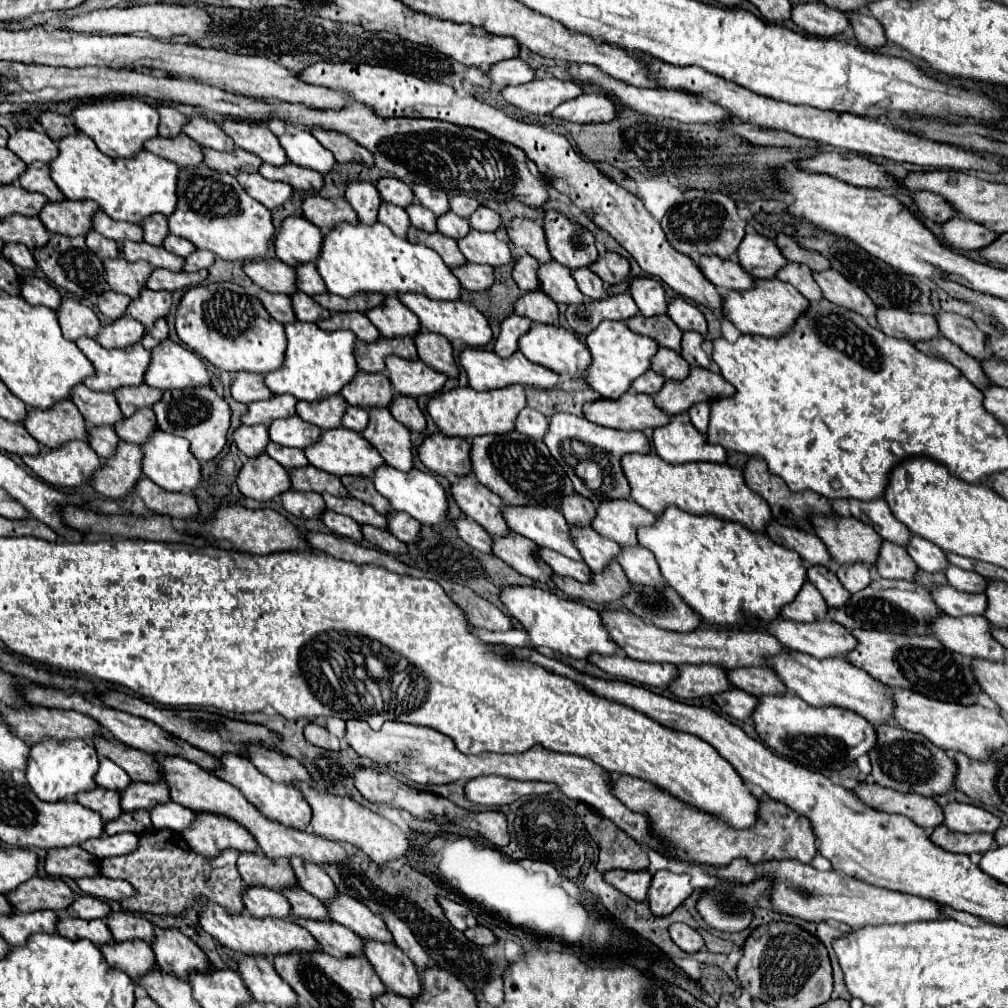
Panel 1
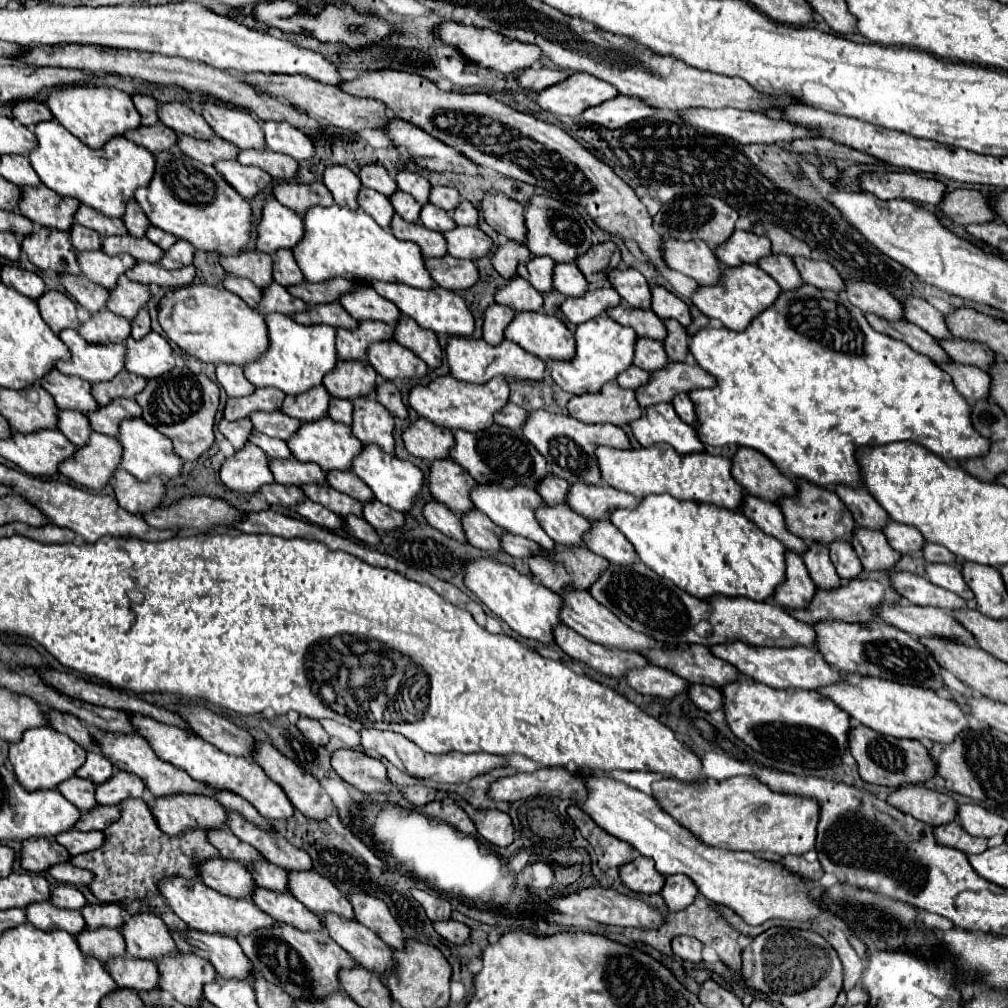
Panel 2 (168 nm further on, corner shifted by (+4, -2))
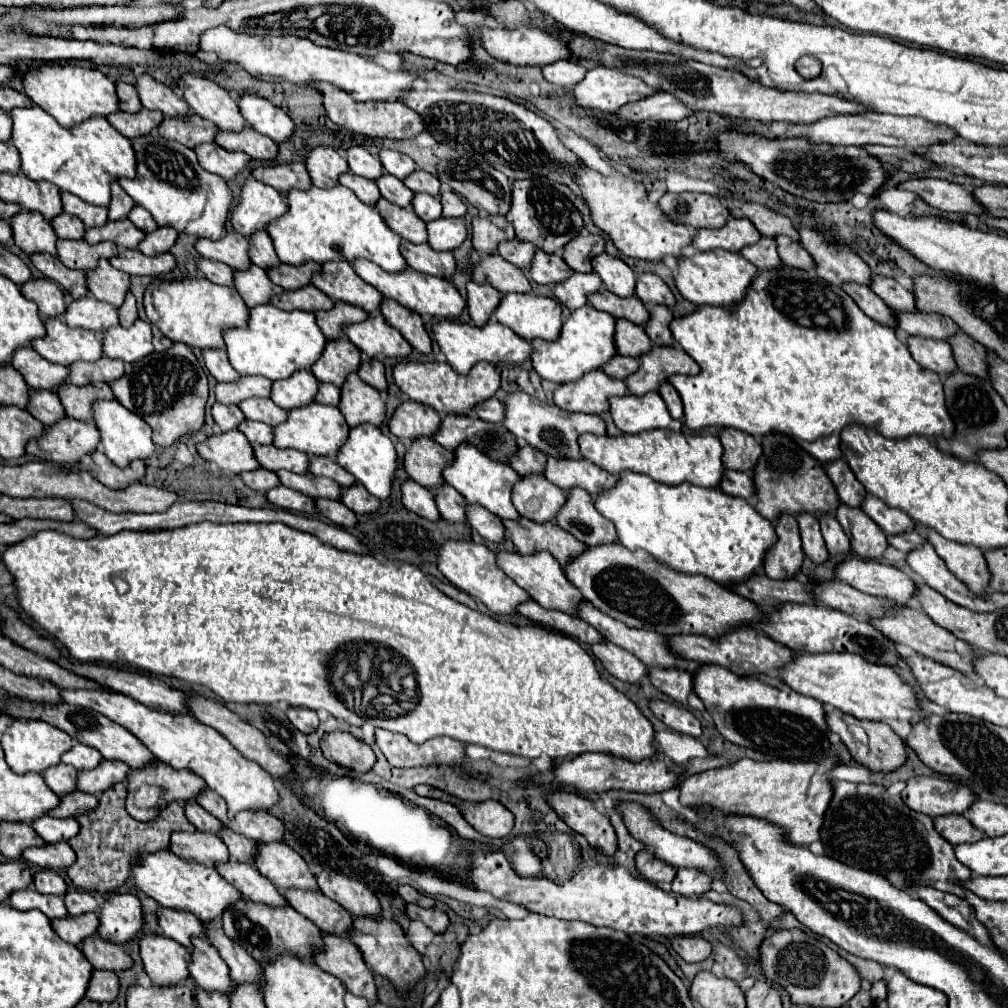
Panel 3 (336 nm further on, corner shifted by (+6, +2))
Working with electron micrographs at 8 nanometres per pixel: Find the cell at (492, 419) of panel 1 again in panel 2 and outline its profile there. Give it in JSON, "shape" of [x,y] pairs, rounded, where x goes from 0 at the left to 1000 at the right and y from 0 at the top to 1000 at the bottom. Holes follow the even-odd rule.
{"shape":[[[438,373],[425,381],[411,383],[407,387],[405,399],[417,413],[438,425],[476,429],[490,421],[490,411],[504,401],[504,391],[506,391],[504,379],[498,373],[482,381],[464,381],[464,379],[454,379],[448,373]]]}

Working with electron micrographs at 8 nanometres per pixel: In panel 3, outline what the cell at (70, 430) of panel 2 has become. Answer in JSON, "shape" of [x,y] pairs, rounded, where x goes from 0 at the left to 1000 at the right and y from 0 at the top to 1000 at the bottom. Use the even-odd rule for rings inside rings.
{"shape":[[[30,385],[30,397],[26,407],[40,417],[44,423],[56,421],[56,417],[63,415],[63,405],[60,401],[60,397],[56,397],[54,389],[48,387],[32,387]]]}

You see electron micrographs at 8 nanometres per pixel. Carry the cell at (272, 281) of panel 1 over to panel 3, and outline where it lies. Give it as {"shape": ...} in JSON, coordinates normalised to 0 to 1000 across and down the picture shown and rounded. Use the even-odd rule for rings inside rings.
{"shape":[[[232,228],[224,230],[218,238],[196,236],[192,246],[196,248],[198,254],[222,260],[222,262],[226,262],[232,268],[242,268],[248,262],[246,236],[242,236],[240,232],[236,232]]]}

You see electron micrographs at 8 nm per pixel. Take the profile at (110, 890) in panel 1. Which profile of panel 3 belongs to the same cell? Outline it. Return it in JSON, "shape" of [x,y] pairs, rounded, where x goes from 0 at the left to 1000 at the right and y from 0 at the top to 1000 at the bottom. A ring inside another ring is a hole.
{"shape":[[[65,835],[24,841],[22,851],[30,857],[36,857],[46,863],[56,863],[56,865],[63,865],[63,861],[67,861],[75,853],[71,841]]]}

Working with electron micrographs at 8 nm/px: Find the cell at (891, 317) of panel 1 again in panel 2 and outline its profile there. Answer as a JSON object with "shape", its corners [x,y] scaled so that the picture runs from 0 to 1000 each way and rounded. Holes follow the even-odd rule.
{"shape":[[[839,278],[839,296],[851,304],[857,312],[875,313],[879,319],[893,319],[897,317],[895,302],[883,294],[879,288],[867,282],[847,282]]]}

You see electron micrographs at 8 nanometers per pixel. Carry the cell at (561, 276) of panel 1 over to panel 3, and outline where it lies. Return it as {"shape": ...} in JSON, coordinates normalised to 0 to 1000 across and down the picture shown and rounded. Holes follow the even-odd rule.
{"shape":[[[498,238],[494,242],[494,252],[518,268],[524,266],[524,262],[530,254],[530,248],[532,248],[530,242],[524,242],[518,238]]]}

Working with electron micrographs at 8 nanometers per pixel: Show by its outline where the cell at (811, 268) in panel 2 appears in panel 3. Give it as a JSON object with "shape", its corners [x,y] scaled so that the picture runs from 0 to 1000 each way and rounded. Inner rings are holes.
{"shape":[[[768,234],[768,238],[770,238],[770,246],[774,250],[774,258],[778,262],[794,266],[794,268],[808,268],[806,254],[802,254],[802,250],[798,248],[798,244],[792,238],[786,238],[782,234]]]}

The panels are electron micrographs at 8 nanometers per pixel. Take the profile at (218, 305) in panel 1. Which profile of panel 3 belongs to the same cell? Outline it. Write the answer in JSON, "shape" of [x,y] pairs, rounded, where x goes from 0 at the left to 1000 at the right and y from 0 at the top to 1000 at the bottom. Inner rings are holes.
{"shape":[[[204,276],[151,278],[143,290],[145,313],[171,339],[183,339],[190,345],[222,345],[220,327],[246,319],[246,304],[228,284],[216,284]]]}

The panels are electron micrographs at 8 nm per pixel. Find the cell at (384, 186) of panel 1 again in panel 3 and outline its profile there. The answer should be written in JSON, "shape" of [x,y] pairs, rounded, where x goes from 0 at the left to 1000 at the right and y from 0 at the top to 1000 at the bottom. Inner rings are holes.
{"shape":[[[347,145],[343,149],[343,159],[345,159],[347,169],[359,177],[373,179],[375,175],[379,175],[377,159],[369,155],[361,145]]]}

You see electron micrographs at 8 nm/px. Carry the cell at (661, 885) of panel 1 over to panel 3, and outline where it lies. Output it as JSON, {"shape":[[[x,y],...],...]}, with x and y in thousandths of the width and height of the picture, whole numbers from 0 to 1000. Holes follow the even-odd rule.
{"shape":[[[675,861],[669,875],[667,875],[667,885],[677,887],[677,889],[694,889],[700,887],[706,879],[706,869],[700,865],[692,865],[690,861]]]}

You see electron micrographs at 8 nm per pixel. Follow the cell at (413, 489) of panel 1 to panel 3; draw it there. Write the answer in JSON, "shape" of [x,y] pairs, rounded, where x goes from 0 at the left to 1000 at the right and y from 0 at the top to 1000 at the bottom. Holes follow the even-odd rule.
{"shape":[[[355,421],[347,427],[343,438],[335,446],[335,460],[345,466],[369,492],[381,496],[387,492],[387,482],[393,466],[393,446],[385,433],[377,429],[377,425],[369,421]]]}

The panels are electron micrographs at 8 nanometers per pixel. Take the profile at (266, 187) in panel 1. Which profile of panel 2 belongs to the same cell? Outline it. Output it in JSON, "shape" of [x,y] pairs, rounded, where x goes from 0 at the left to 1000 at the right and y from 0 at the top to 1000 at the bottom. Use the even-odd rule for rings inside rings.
{"shape":[[[222,159],[216,161],[212,167],[216,169],[218,175],[222,175],[226,183],[230,183],[230,187],[236,192],[240,192],[246,198],[250,198],[256,190],[260,190],[264,185],[270,183],[270,177],[264,171],[252,165],[240,165],[238,161]]]}

